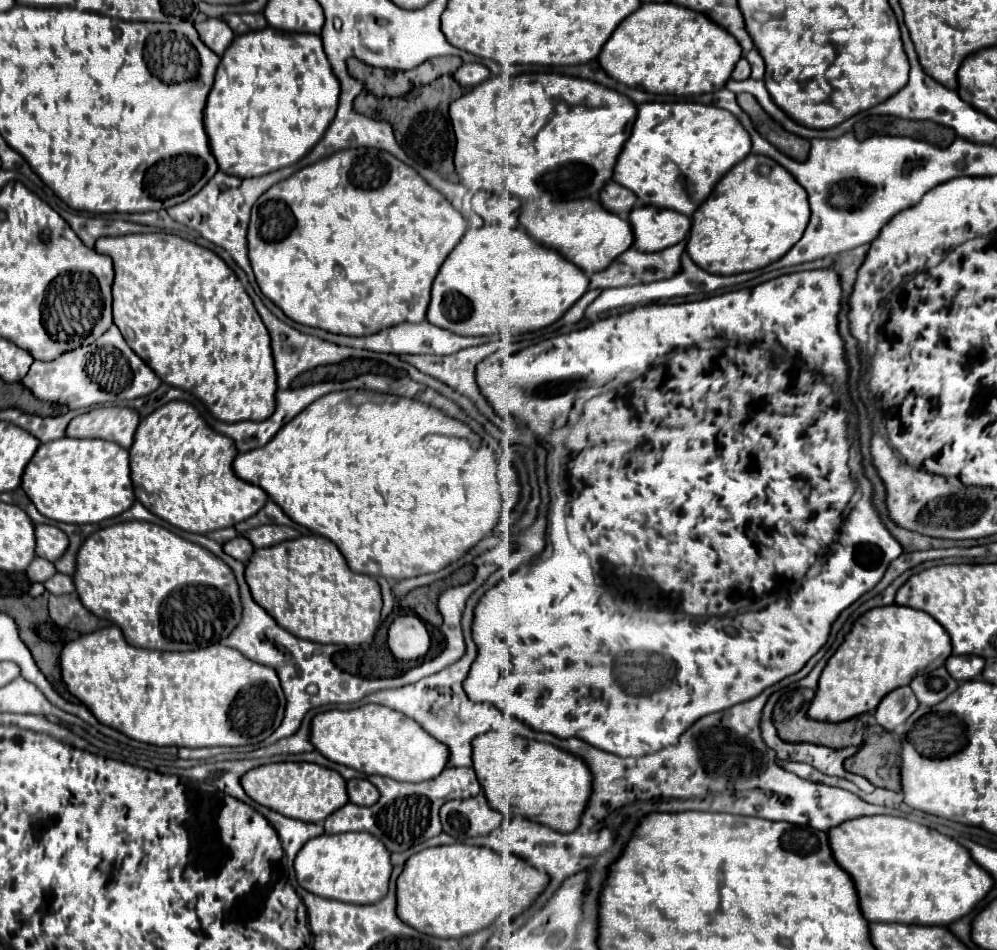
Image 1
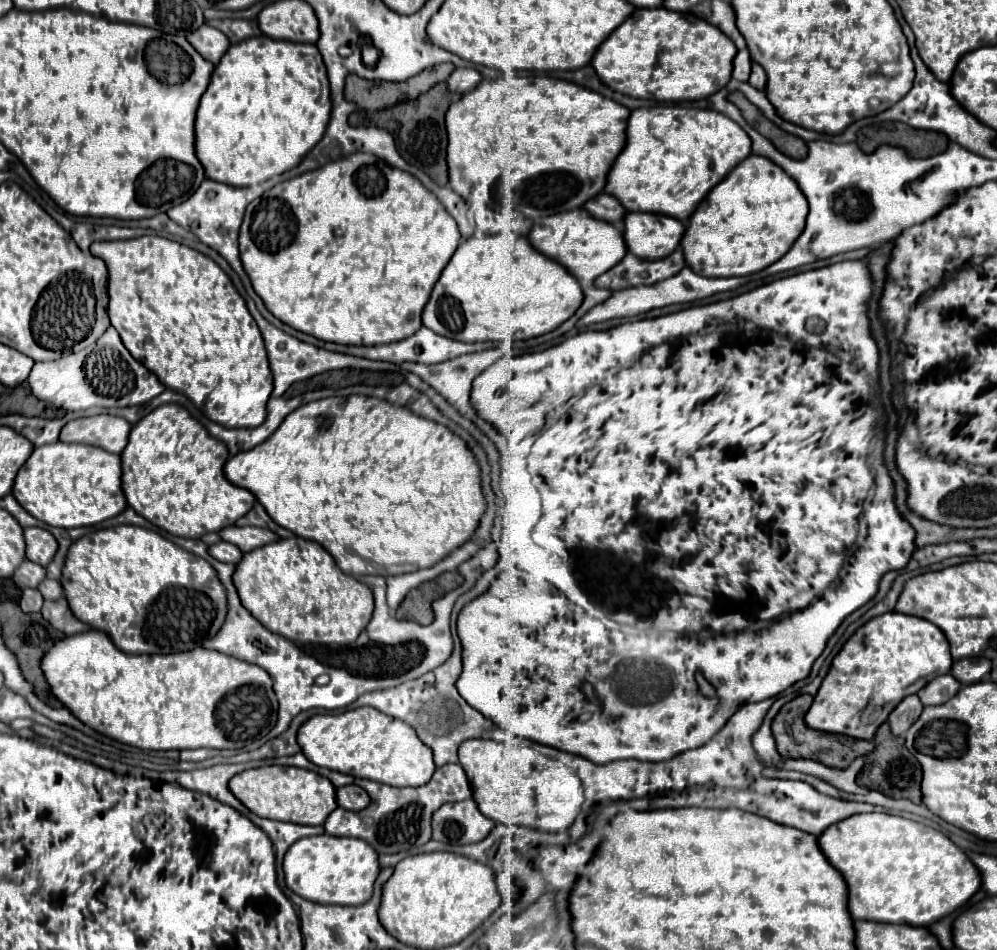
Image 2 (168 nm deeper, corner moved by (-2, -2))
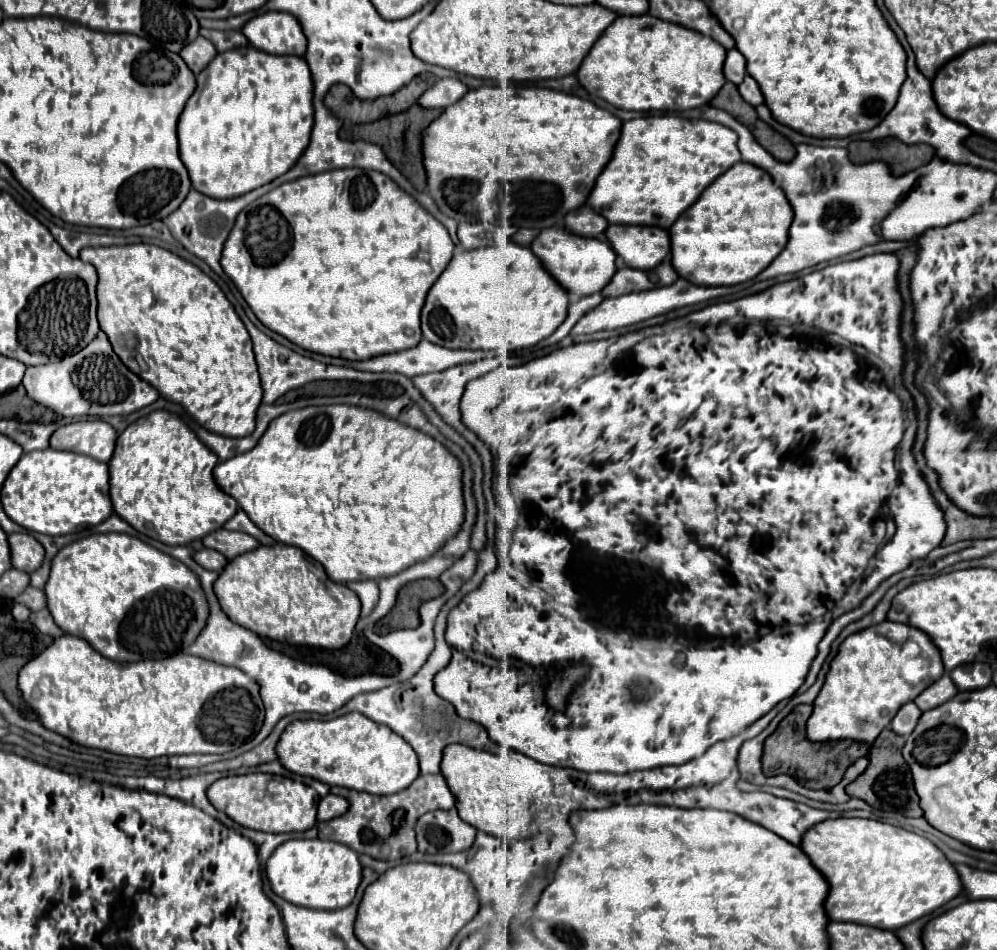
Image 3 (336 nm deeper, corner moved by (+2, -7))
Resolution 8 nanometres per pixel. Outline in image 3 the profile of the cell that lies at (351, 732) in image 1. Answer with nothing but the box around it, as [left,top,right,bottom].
[276,713,420,795]

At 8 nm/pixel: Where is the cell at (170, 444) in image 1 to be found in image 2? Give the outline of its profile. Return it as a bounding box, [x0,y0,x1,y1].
[122,404,256,538]

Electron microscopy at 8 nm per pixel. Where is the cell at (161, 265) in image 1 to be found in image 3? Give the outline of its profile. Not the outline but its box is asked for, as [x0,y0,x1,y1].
[80,245,262,437]

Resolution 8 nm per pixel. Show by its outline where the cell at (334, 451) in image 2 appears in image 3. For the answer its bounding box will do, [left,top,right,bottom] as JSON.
[214,405,464,583]

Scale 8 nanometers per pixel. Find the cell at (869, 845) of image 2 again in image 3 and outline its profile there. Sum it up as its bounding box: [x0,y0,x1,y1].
[800,819,962,931]

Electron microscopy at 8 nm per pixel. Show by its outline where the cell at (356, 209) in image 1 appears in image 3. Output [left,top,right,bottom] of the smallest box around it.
[220,169,454,361]

